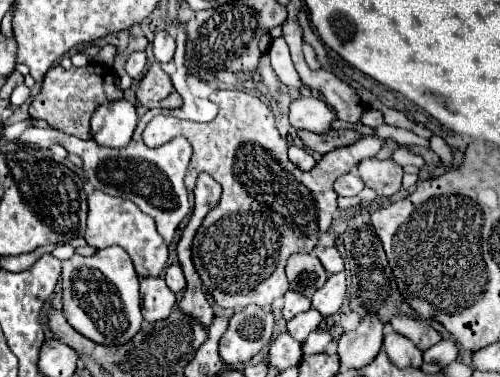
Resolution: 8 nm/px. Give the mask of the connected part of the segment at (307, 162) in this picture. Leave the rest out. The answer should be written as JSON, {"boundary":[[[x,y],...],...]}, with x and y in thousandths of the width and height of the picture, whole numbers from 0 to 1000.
{"boundary":[[[578,387],[578,424],[602,451],[622,451],[630,440],[630,424],[622,419],[622,408],[610,393],[594,393],[594,387]]]}

